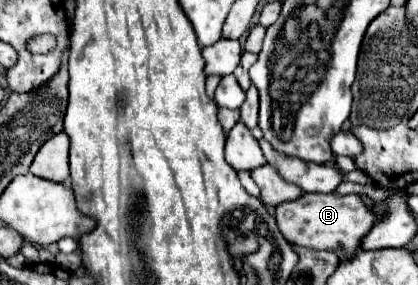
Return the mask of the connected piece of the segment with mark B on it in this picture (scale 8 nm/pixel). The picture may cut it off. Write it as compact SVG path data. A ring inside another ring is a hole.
M302 194L300 200L284 202L276 206L276 222L280 232L290 244L306 246L314 250L336 250L338 246L348 248L348 256L354 254L360 240L376 224L378 216L360 200L358 194Z

